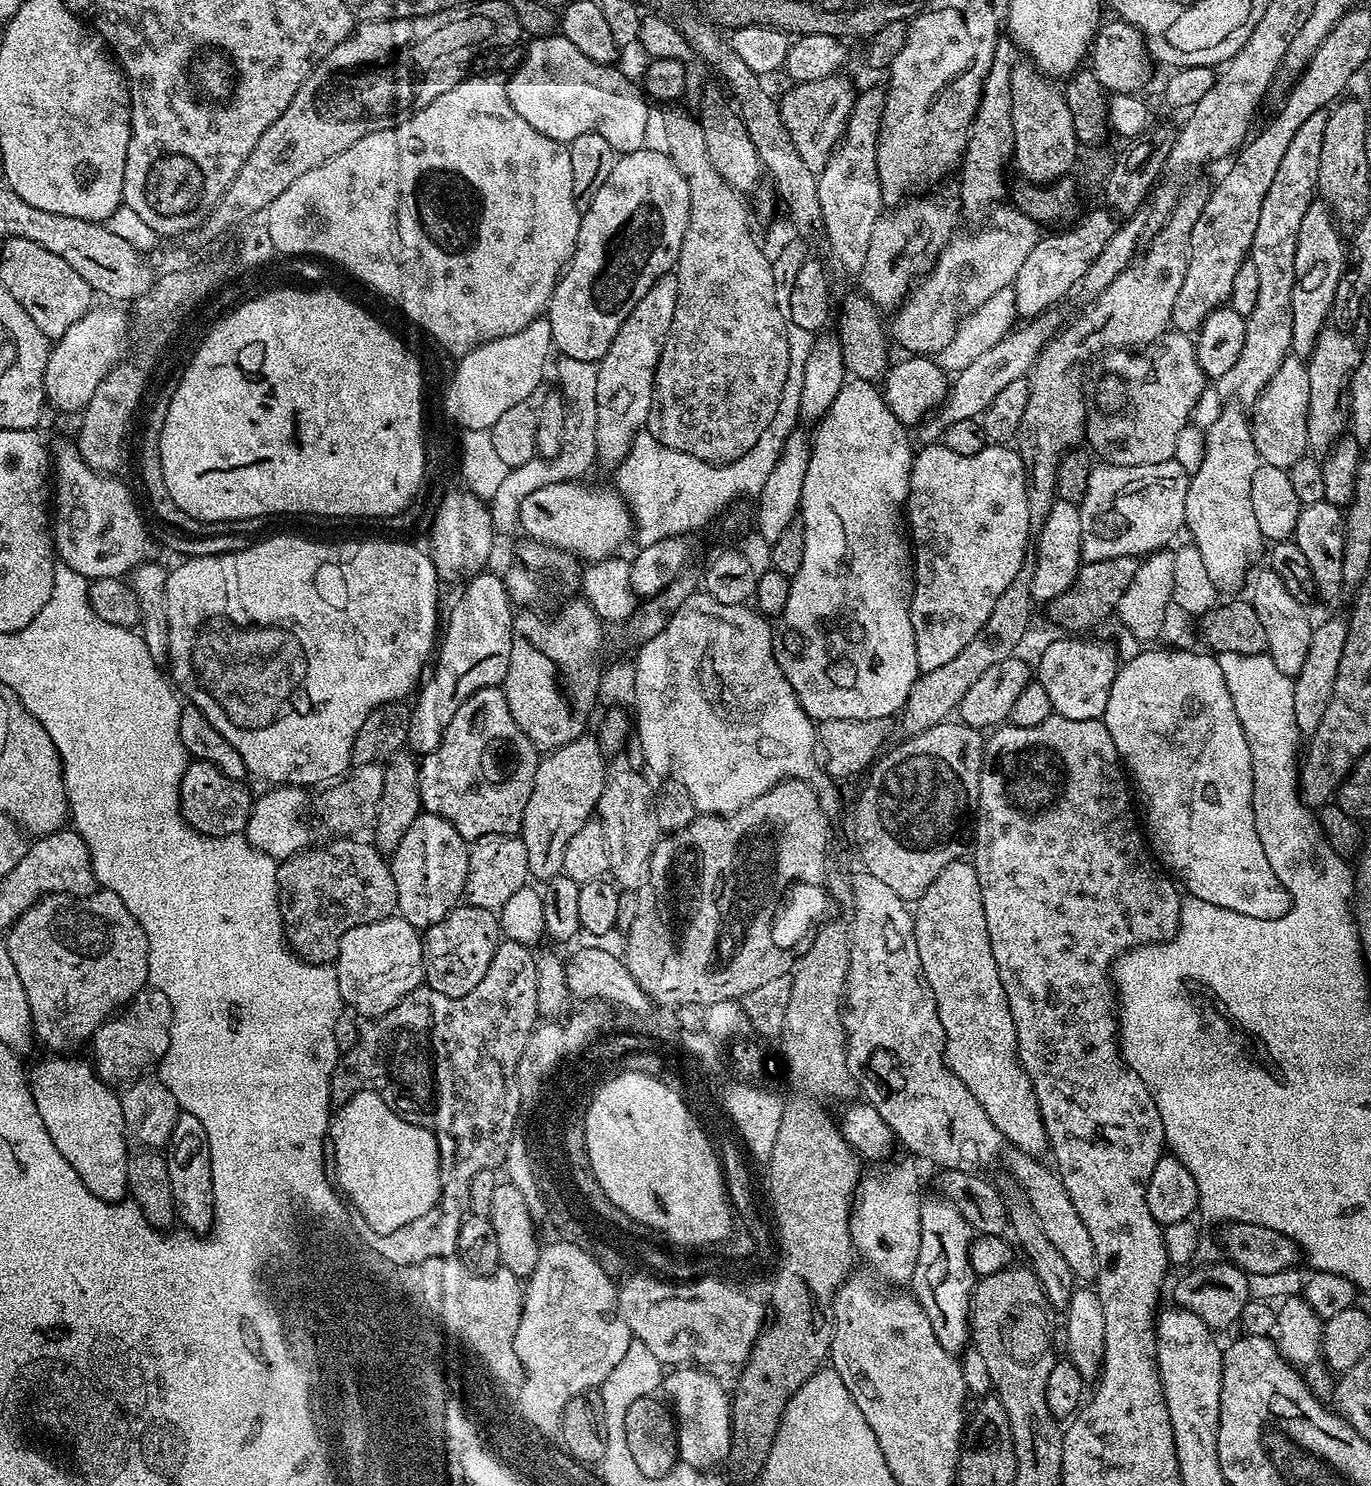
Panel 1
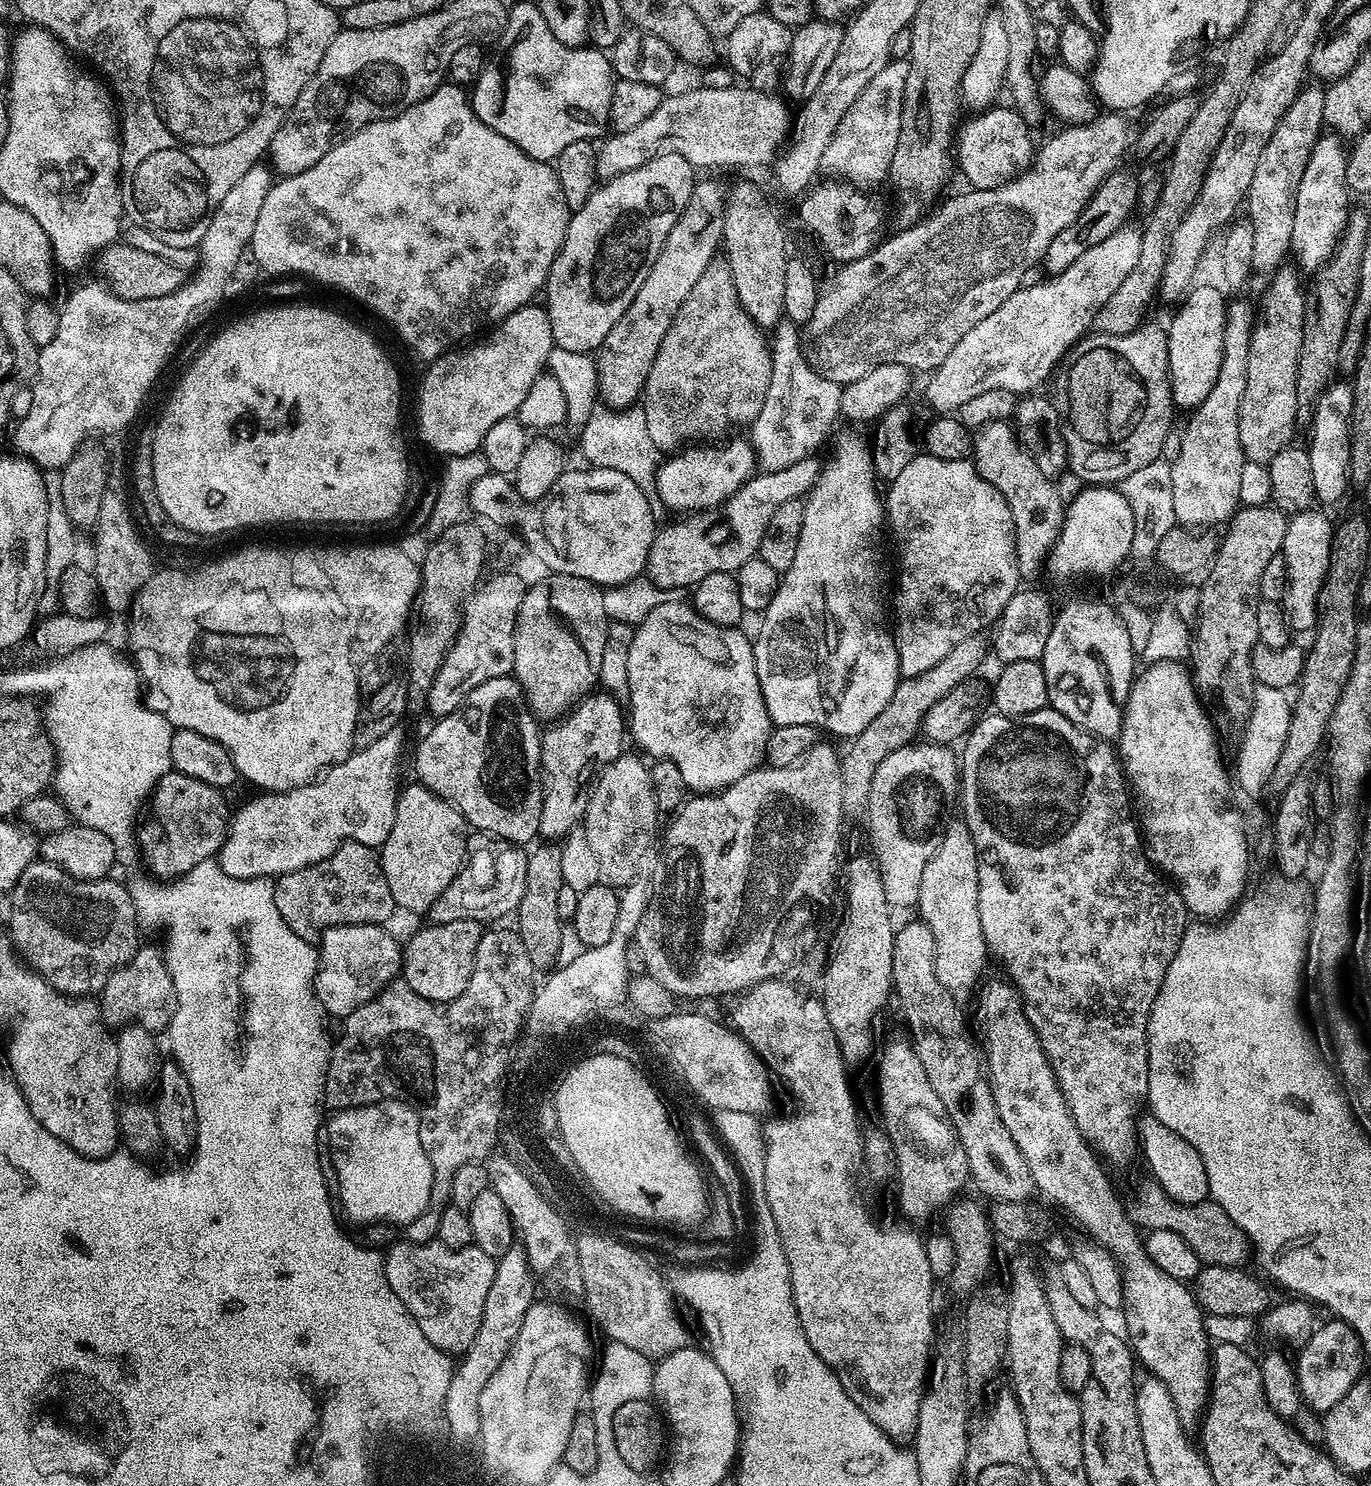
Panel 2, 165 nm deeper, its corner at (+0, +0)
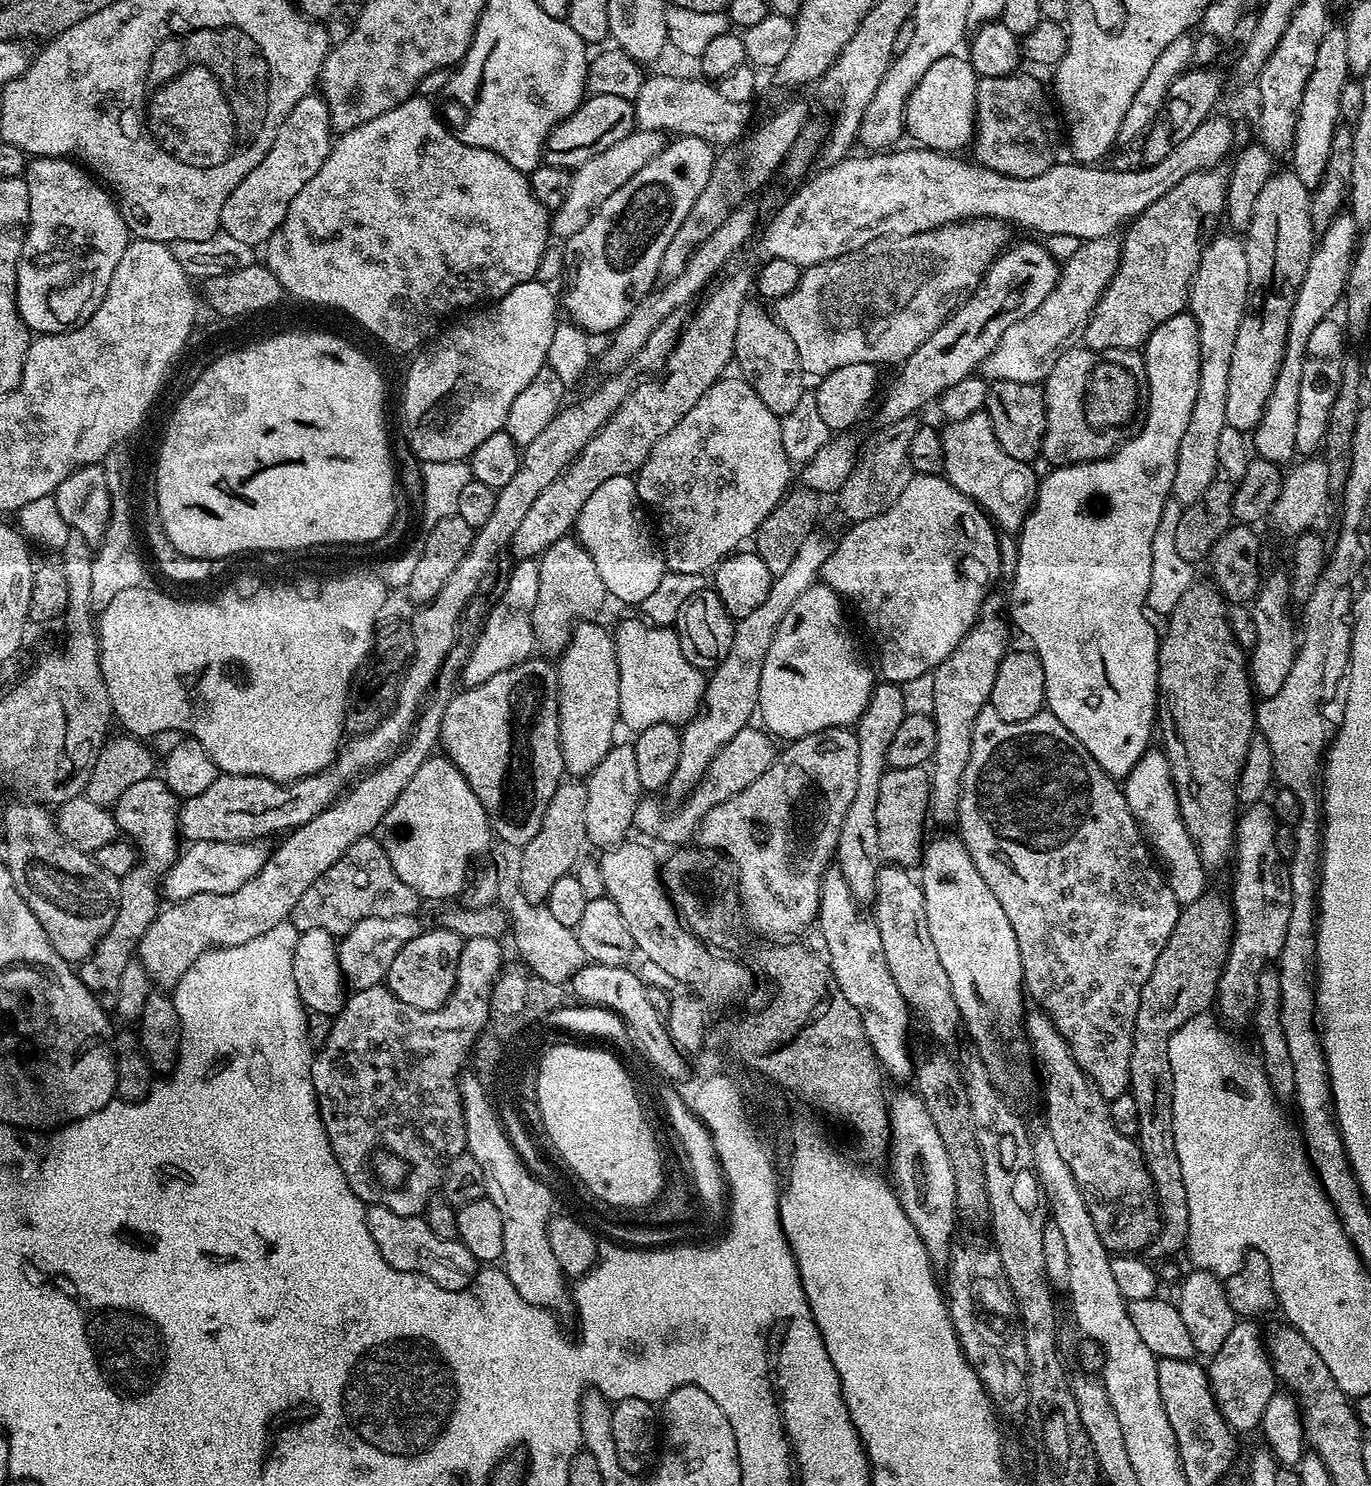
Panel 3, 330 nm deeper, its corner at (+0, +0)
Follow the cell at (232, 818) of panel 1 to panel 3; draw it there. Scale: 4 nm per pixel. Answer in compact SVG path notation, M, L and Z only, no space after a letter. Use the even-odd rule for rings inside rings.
M150 775L142 782L129 786L114 805L116 827L138 849L138 859L130 874L119 877L120 901L114 926L98 942L96 951L79 961L80 981L105 1005L115 1005L118 985L128 963L137 955L146 930L162 907L162 881L176 863L182 848L180 830L181 801L163 779Z

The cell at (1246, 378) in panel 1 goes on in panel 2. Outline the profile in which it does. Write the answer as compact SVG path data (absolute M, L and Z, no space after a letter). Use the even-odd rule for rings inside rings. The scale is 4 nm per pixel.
M1312 82L1301 88L1294 102L1290 102L1278 126L1274 126L1274 134L1270 134L1266 150L1262 150L1258 157L1258 167L1254 170L1254 179L1250 181L1246 197L1246 220L1254 230L1253 273L1271 274L1281 267L1285 261L1284 255L1289 255L1294 234L1294 206L1298 198L1298 186L1302 183L1306 162L1310 162L1310 150L1314 150L1314 142L1322 134L1320 126L1324 125L1324 88L1319 83Z

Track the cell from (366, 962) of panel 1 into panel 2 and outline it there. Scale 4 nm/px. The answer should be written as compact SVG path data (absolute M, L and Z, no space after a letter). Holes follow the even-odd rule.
M343 924L327 928L318 941L316 997L329 1017L346 1017L373 1000L402 968L402 948L387 927L378 924Z

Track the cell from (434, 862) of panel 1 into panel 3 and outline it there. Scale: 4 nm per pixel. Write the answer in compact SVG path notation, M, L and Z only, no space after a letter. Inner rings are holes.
M433 754L418 766L418 774L406 782L384 815L383 832L382 843L394 874L425 901L448 900L463 888L465 891L472 856L486 851L494 841L492 823L478 802L478 794L470 790L470 782L443 754Z

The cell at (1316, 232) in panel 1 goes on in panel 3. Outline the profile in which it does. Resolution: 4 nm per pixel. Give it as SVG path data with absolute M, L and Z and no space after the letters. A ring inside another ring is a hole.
M1329 27L1327 34L1318 45L1318 54L1314 54L1314 70L1310 70L1310 82L1302 90L1302 106L1298 110L1298 122L1294 130L1294 142L1290 153L1291 171L1302 178L1310 190L1315 190L1326 174L1326 158L1330 158L1330 146L1334 134L1341 123L1339 95L1350 79L1346 62L1346 34L1343 27Z

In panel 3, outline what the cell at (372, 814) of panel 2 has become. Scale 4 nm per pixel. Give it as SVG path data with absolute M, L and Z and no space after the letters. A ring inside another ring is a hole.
M191 841L179 853L176 863L172 865L162 881L162 896L165 901L177 902L186 898L194 898L194 894L230 894L238 890L238 886L246 886L258 870L268 861L269 845L264 842L230 842Z

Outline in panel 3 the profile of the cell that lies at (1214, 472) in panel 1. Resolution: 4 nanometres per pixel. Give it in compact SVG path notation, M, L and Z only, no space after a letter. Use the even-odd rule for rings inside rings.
M1236 234L1220 235L1213 235L1212 241L1204 247L1192 287L1188 289L1187 311L1191 312L1194 322L1198 322L1200 373L1198 398L1194 398L1190 426L1186 426L1186 434L1182 434L1182 446L1178 446L1178 466L1174 470L1172 496L1184 506L1202 498L1202 494L1206 494L1206 490L1218 479L1218 438L1226 426L1230 358L1234 354L1234 338L1238 338L1238 326L1249 307L1244 240Z

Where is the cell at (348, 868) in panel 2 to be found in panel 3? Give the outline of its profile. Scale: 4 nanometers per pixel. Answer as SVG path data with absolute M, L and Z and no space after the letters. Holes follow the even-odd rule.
M364 836L326 874L322 874L298 898L298 906L294 906L290 917L297 930L326 930L333 934L346 934L355 924L366 918L398 918L399 916L416 916L419 913L422 897L398 874L394 874L394 866L390 866L390 858L386 854L383 843L372 836Z

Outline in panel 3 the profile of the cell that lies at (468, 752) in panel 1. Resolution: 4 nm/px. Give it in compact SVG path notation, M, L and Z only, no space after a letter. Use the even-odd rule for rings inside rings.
M529 658L510 670L502 670L502 674L494 674L494 678L482 682L482 686L457 691L442 714L440 744L443 755L458 766L466 782L470 782L470 790L478 794L478 802L482 802L486 810L493 833L499 839L501 836L505 845L522 846L538 834L542 814L546 814L554 790L558 790L566 776L558 730L560 683L556 668L536 659Z

